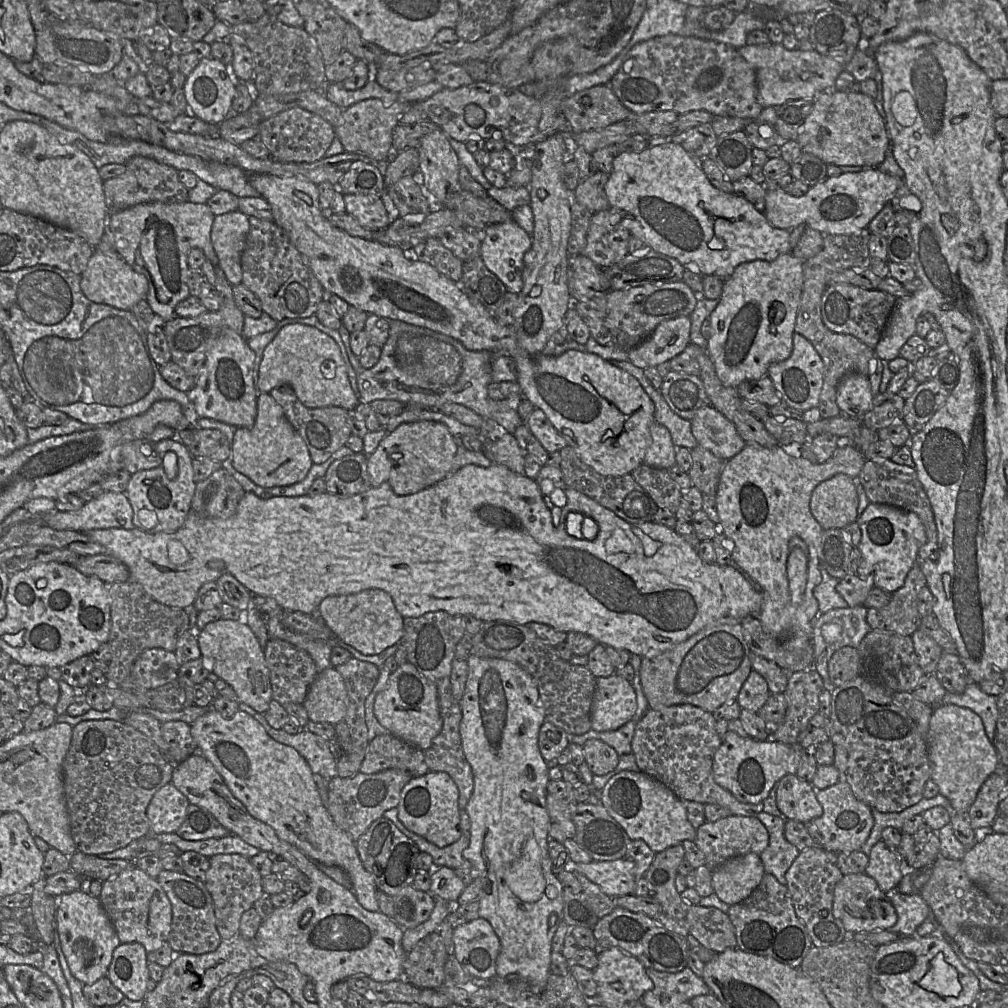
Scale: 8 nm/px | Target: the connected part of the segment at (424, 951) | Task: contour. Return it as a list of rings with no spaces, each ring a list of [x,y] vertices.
[[[432,932],[407,953],[403,977],[418,988],[436,989],[445,981],[444,966],[448,956],[443,938]]]

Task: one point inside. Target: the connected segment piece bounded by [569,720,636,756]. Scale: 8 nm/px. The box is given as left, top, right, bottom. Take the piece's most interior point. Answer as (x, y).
(621, 739)

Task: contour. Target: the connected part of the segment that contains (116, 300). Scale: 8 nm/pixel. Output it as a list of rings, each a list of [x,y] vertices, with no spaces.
[[[94,250],[80,282],[83,294],[95,303],[107,304],[121,310],[131,310],[141,300],[146,300],[148,280],[135,271],[121,256],[110,256]]]

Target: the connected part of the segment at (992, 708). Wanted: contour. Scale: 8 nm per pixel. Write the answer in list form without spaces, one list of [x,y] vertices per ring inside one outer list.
[[[970,682],[963,693],[947,692],[940,705],[954,704],[974,711],[981,717],[987,737],[993,743],[998,718],[997,700],[998,697],[985,693],[978,684]]]

